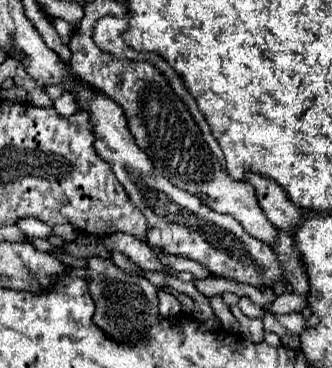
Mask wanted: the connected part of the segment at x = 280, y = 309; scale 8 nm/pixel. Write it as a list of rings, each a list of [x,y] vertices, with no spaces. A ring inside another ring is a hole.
[[[286,292],[270,304],[268,312],[272,312],[272,314],[292,314],[292,312],[302,312],[306,306],[308,306],[308,296],[298,296],[298,294]]]

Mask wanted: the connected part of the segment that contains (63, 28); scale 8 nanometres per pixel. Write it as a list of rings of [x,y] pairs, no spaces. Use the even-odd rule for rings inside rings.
[[[56,18],[56,22],[54,22],[54,28],[56,28],[56,32],[58,32],[58,36],[60,36],[62,44],[66,44],[66,46],[68,46],[68,42],[70,42],[70,36],[72,36],[72,26],[70,26],[68,22],[64,22],[64,20],[58,20],[58,18]]]

